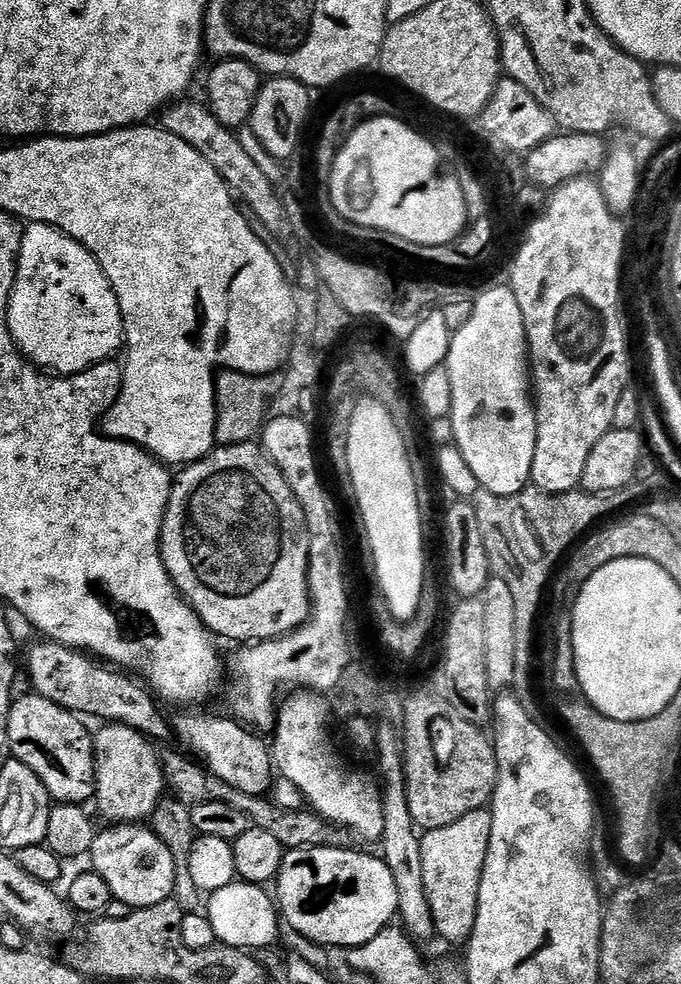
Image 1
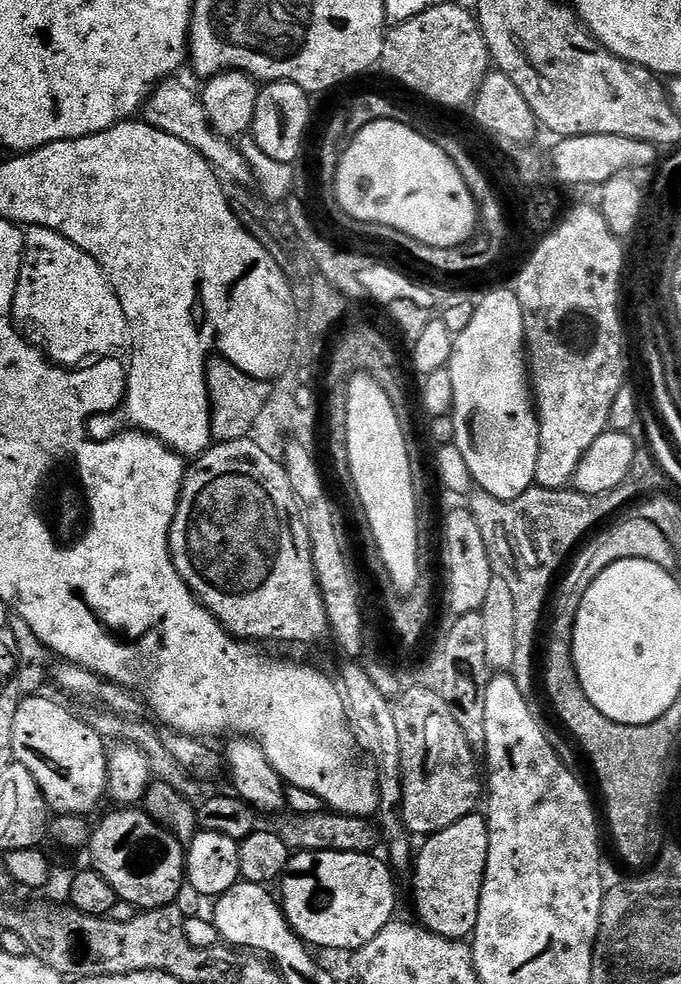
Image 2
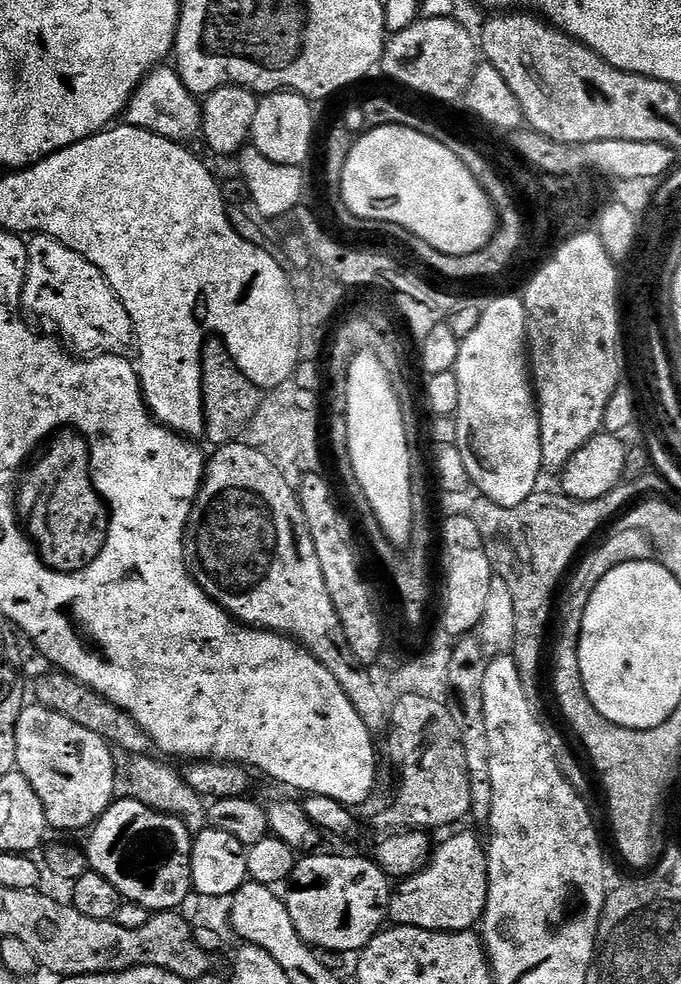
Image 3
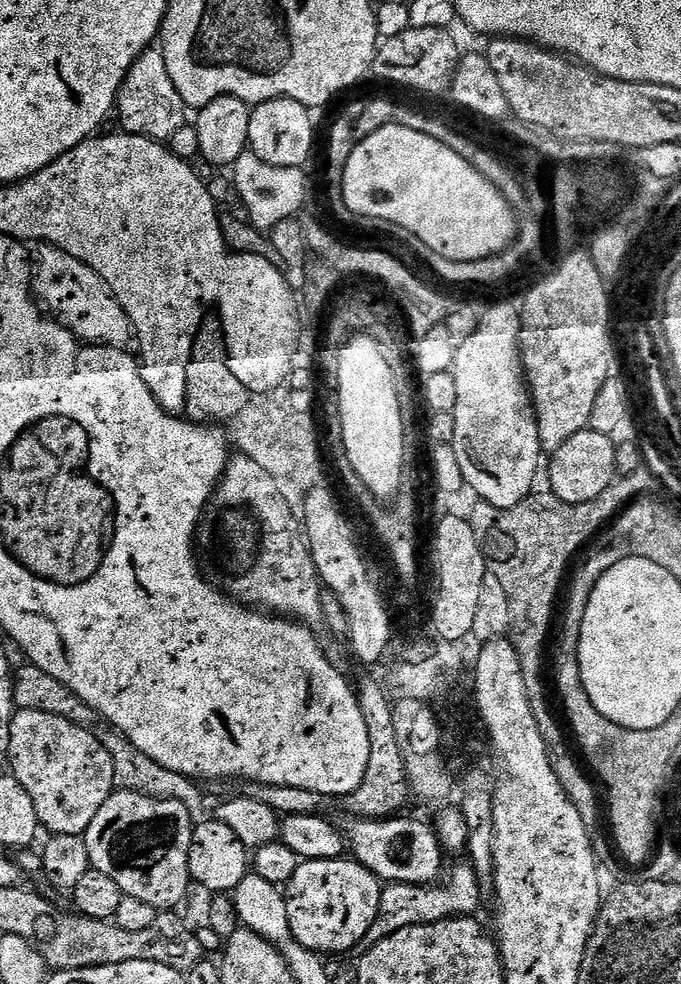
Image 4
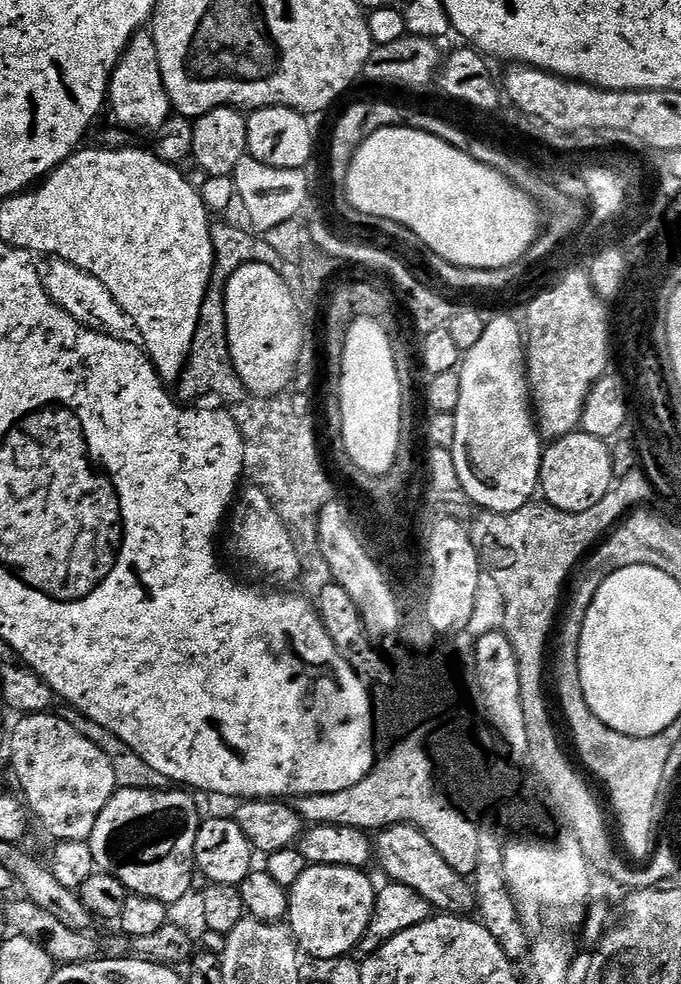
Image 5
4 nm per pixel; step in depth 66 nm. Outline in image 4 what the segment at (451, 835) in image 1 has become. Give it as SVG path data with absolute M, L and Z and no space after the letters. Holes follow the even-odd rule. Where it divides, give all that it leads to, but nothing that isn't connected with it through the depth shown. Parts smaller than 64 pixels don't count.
M464 862L452 872L449 884L437 882L427 886L422 884L393 884L389 883L380 893L380 909L366 934L360 939L354 949L357 957L364 956L378 942L390 938L390 934L398 934L398 930L406 930L410 926L433 924L443 920L451 920L457 916L471 917L482 905L479 894L478 878L471 863Z

